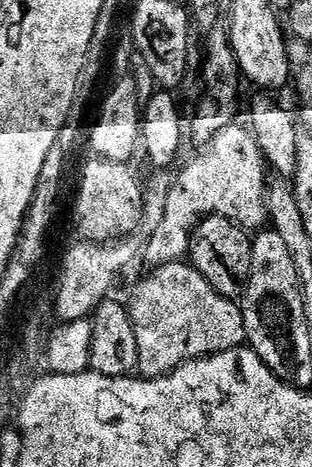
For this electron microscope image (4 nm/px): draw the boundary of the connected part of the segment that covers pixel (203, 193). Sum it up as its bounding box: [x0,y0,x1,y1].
[144,124,268,268]

